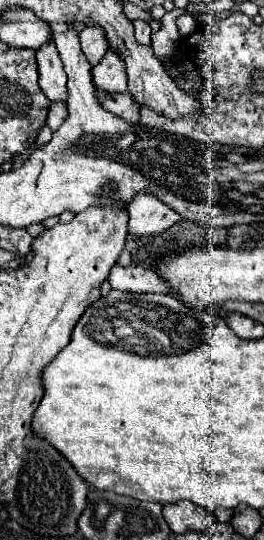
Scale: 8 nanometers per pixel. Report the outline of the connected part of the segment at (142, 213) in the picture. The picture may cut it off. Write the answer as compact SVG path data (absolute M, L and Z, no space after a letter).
M134 194L132 202L128 204L128 216L128 232L136 238L158 236L180 220L170 206L162 204L152 194Z

